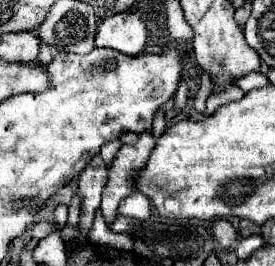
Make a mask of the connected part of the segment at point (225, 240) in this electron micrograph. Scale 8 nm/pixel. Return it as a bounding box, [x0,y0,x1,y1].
[213,220,238,248]

